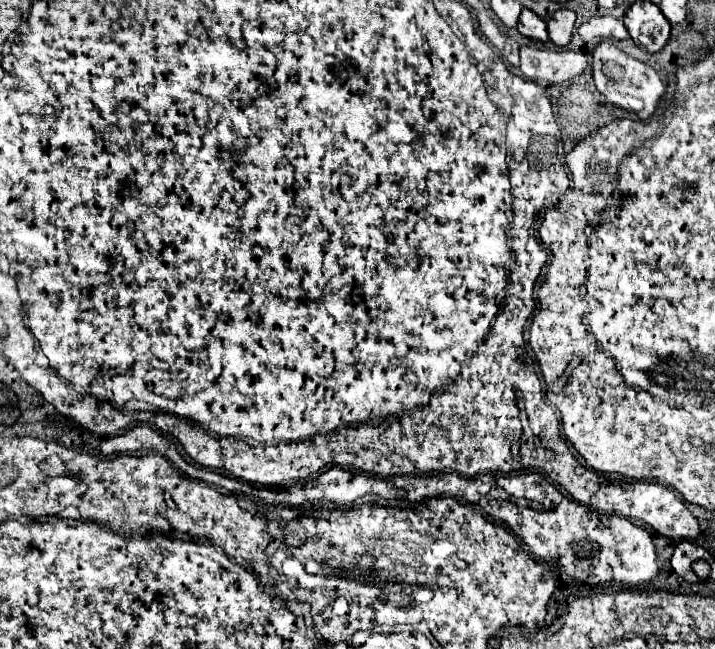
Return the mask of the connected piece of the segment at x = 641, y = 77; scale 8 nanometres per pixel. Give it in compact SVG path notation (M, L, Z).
M612 42L598 44L594 48L592 58L594 58L594 62L592 62L594 84L596 84L598 92L604 94L604 98L608 102L612 102L614 106L624 108L628 114L634 114L640 120L646 120L656 112L656 106L666 92L666 86L664 86L662 78L658 76L658 72L654 68L650 68L648 64L624 54Z

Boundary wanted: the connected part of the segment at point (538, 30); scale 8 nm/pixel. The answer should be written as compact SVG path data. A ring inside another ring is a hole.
M522 10L516 28L526 38L532 38L532 40L538 40L538 42L546 42L548 40L546 22L542 22L532 10Z

